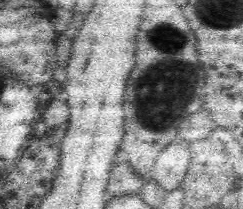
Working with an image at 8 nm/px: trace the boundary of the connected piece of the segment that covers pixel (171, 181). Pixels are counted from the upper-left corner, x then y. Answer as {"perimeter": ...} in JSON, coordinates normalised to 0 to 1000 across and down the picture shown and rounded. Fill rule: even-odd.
{"perimeter":[[[733,660],[687,689],[642,751],[626,842],[642,876],[691,914],[724,909],[757,876],[782,804],[782,684]]]}

